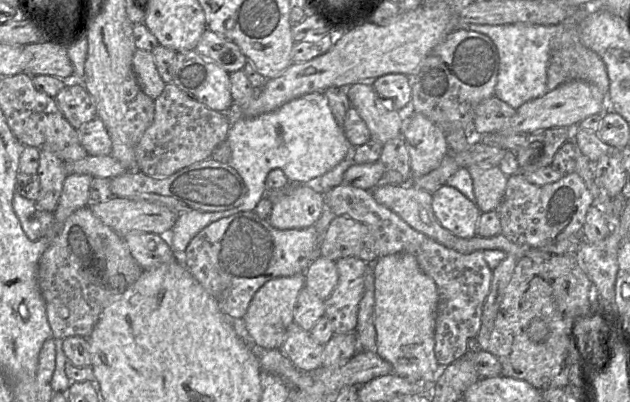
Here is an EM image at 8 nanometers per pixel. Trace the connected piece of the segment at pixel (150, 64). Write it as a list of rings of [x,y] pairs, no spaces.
[[[137,49],[133,56],[133,70],[142,91],[154,101],[165,88],[151,52]]]

